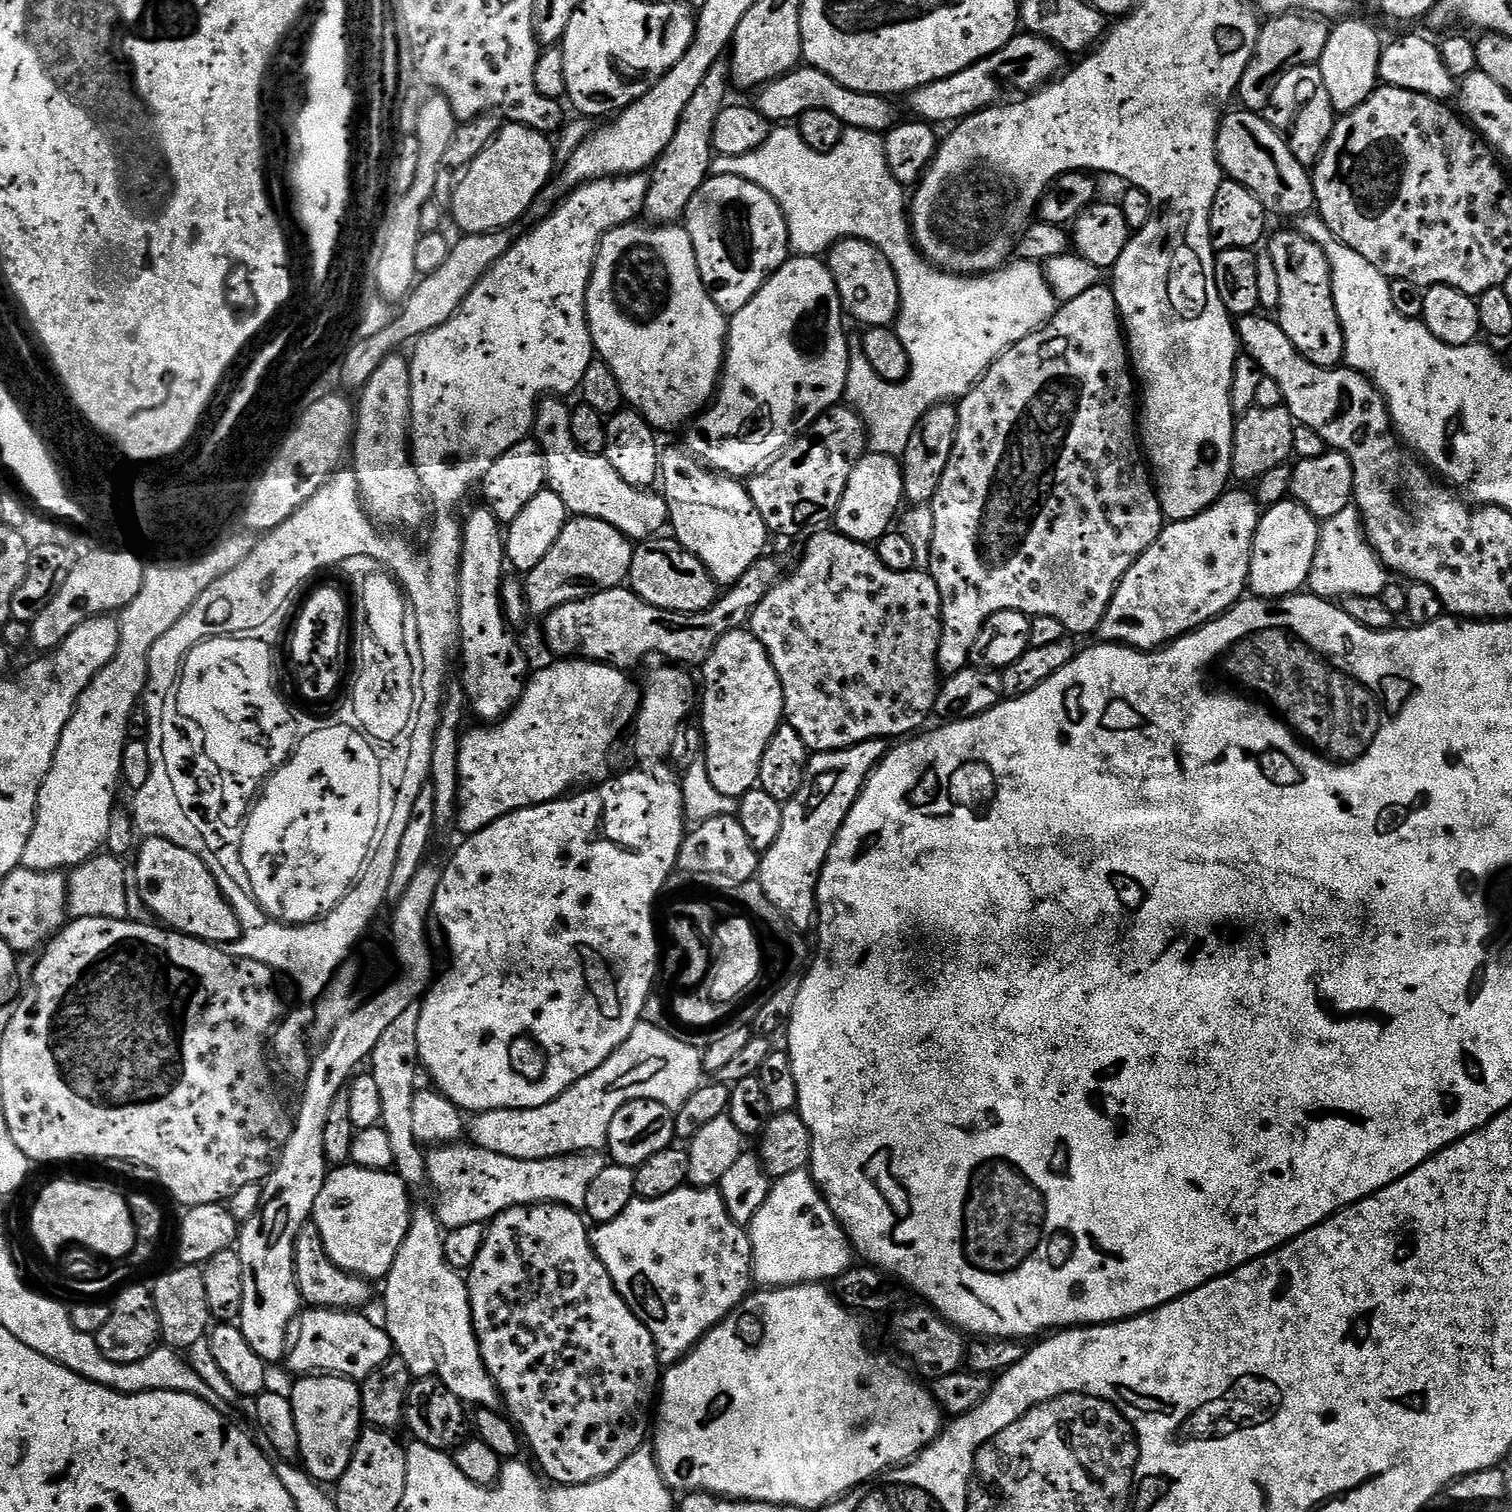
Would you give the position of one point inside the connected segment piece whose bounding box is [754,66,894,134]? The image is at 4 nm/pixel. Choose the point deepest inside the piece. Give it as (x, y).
(785, 99)

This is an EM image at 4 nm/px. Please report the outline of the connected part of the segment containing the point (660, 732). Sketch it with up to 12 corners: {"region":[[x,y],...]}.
{"region":[[656,668],[635,710],[636,752],[660,760],[693,711],[698,684]]}

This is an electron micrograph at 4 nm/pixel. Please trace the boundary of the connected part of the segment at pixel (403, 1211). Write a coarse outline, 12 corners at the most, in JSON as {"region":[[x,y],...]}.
{"region":[[336,1166],[312,1211],[343,1272],[385,1279],[412,1222],[395,1171]]}

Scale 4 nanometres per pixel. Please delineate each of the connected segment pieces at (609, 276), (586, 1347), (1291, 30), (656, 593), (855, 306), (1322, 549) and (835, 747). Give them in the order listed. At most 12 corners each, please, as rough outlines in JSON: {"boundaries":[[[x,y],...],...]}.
{"boundaries":[[[684,226],[600,240],[592,347],[657,430],[712,403],[729,321]],[[507,1208],[466,1279],[553,1485],[650,1436],[662,1365],[589,1225]],[[1265,19],[1238,100],[1263,113],[1285,72],[1319,65],[1329,21]],[[674,538],[641,540],[627,579],[645,604],[701,612],[718,585]],[[870,242],[826,253],[845,313],[883,328],[900,314],[898,278]],[[1355,507],[1323,521],[1315,595],[1379,596],[1390,573]],[[816,530],[752,611],[813,752],[936,706],[927,571]]]}

